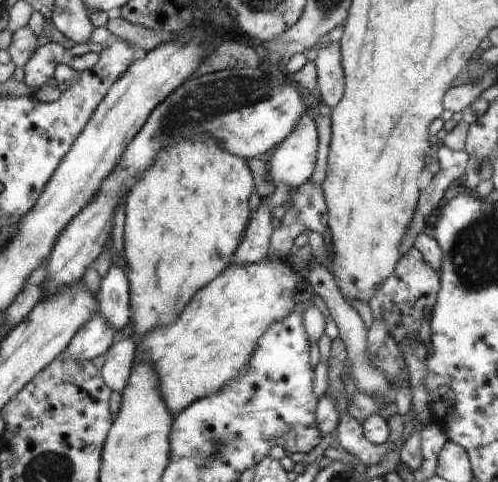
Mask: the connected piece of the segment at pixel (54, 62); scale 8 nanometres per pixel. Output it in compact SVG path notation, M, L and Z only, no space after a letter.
M56 42L40 46L30 63L25 67L24 81L30 87L44 87L52 77L56 77L59 67L64 63L66 48Z

